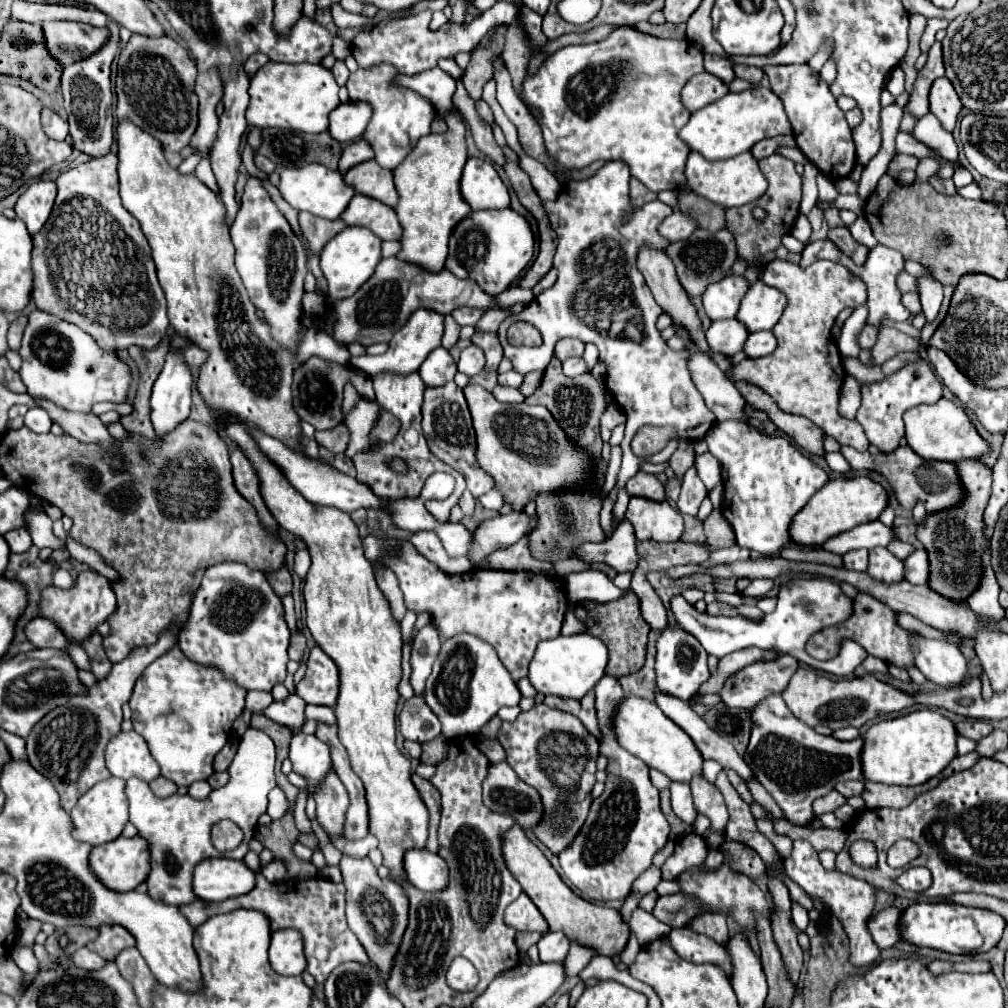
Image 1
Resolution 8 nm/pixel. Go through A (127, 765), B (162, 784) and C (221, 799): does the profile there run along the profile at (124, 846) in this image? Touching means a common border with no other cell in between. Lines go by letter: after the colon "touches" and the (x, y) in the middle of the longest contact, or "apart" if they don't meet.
A: apart
B: apart
C: touches (149, 854)

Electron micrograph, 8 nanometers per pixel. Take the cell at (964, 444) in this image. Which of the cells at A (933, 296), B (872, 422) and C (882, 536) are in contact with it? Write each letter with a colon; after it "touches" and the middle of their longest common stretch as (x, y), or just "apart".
A: apart
B: touches (915, 406)
C: apart

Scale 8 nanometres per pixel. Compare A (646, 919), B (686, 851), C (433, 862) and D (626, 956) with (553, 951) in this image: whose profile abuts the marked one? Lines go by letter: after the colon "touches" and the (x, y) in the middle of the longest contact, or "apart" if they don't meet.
A: apart
B: apart
C: apart
D: apart

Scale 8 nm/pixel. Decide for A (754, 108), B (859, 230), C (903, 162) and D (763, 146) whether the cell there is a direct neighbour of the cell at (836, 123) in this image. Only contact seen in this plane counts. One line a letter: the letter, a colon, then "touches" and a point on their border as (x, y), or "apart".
A: touches (783, 108)
B: apart
C: apart
D: touches (795, 139)

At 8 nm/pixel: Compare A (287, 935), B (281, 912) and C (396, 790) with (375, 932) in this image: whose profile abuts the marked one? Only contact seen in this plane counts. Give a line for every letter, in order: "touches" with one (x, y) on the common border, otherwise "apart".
A: apart
B: touches (349, 926)
C: touches (393, 879)

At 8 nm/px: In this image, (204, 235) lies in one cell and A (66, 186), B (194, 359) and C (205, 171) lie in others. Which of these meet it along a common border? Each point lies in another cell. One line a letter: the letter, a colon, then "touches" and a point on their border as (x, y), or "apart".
A: touches (147, 241)
B: touches (205, 349)
C: touches (204, 183)

